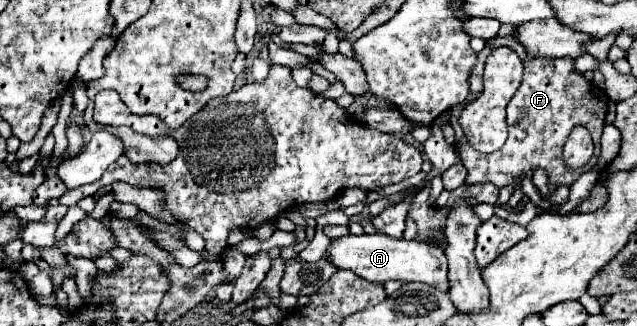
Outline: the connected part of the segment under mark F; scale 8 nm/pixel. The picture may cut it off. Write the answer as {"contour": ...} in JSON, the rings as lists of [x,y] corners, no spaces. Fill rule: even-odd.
{"contour":[[[506,36],[506,38],[494,38],[478,54],[478,60],[476,60],[476,64],[472,68],[472,74],[470,74],[470,94],[472,94],[472,98],[478,98],[482,94],[482,72],[484,72],[486,58],[490,56],[492,48],[500,48],[500,46],[512,48],[520,56],[520,60],[524,62],[522,84],[518,86],[516,94],[508,102],[508,116],[506,116],[508,140],[506,140],[506,144],[500,150],[496,150],[494,154],[476,152],[464,140],[464,132],[458,124],[458,118],[460,118],[460,112],[464,108],[464,104],[458,104],[456,108],[452,108],[450,124],[456,132],[456,150],[462,156],[462,162],[468,170],[466,184],[490,182],[498,188],[516,186],[518,174],[528,174],[528,172],[534,172],[536,168],[544,168],[548,172],[548,178],[556,186],[562,186],[562,184],[570,186],[582,172],[592,170],[598,162],[600,136],[602,136],[602,128],[604,128],[608,96],[604,96],[604,90],[596,88],[582,74],[574,72],[574,60],[572,58],[530,58],[524,52],[524,48],[516,42],[514,36]],[[576,126],[584,126],[584,128],[590,130],[592,140],[594,140],[594,154],[582,168],[568,170],[566,164],[564,164],[564,158],[562,158],[562,148],[564,148],[566,138],[570,136],[572,128],[576,128]]]}

